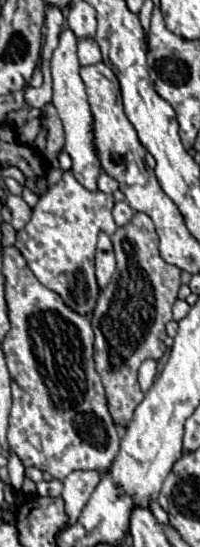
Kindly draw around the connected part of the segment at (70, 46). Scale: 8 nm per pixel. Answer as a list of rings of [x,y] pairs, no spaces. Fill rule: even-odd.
[[[71,30],[61,32],[59,46],[51,58],[51,72],[53,72],[53,106],[63,122],[65,130],[65,150],[73,160],[71,172],[81,186],[89,192],[97,192],[97,178],[101,174],[99,156],[95,156],[95,136],[91,136],[91,110],[87,104],[87,94],[83,80],[79,76],[79,60],[77,60],[77,38]]]

